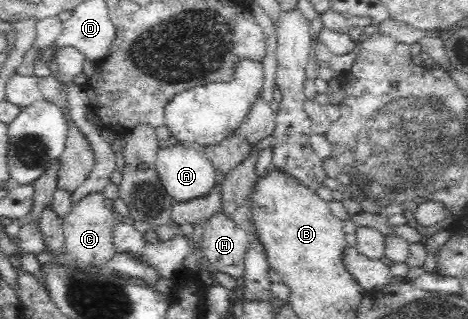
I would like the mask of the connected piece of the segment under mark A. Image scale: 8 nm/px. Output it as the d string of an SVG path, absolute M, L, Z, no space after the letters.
M176 145L169 149L160 149L156 165L164 189L176 203L186 203L207 197L215 191L220 182L213 165L201 151L197 151L195 148L183 148Z

